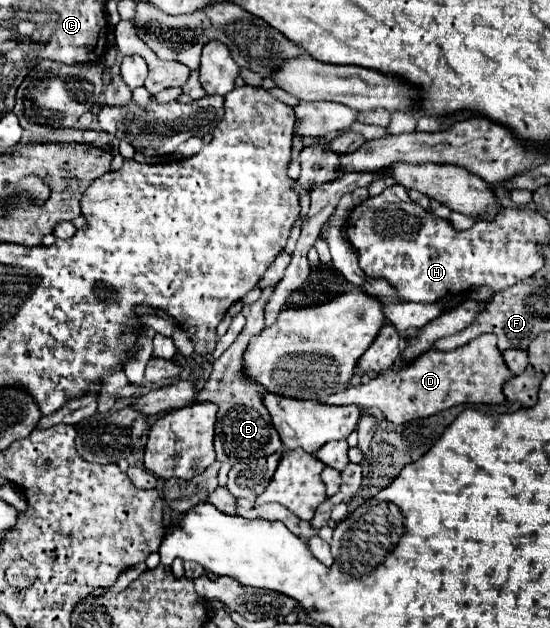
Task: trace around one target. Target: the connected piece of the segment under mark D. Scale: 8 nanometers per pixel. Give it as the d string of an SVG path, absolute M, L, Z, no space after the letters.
M484 333L454 351L428 349L426 353L418 355L408 365L400 367L396 373L388 369L380 377L370 379L368 383L348 387L330 395L324 403L358 405L364 409L376 407L384 413L384 417L390 423L400 425L404 421L430 417L434 413L440 413L460 403L504 403L506 399L502 393L502 387L510 379L512 379L512 373L506 367L496 347L496 335Z

